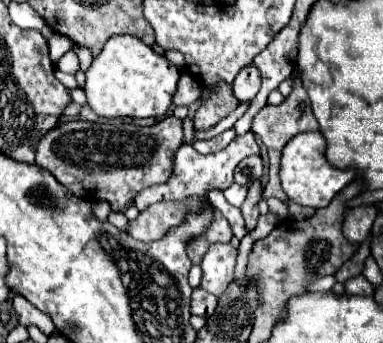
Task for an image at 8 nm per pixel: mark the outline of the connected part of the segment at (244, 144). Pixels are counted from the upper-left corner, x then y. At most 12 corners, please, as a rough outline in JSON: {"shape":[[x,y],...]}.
{"shape":[[252,131],[200,155],[184,143],[164,185],[140,191],[136,207],[206,199],[234,183],[234,169],[260,155]]}

